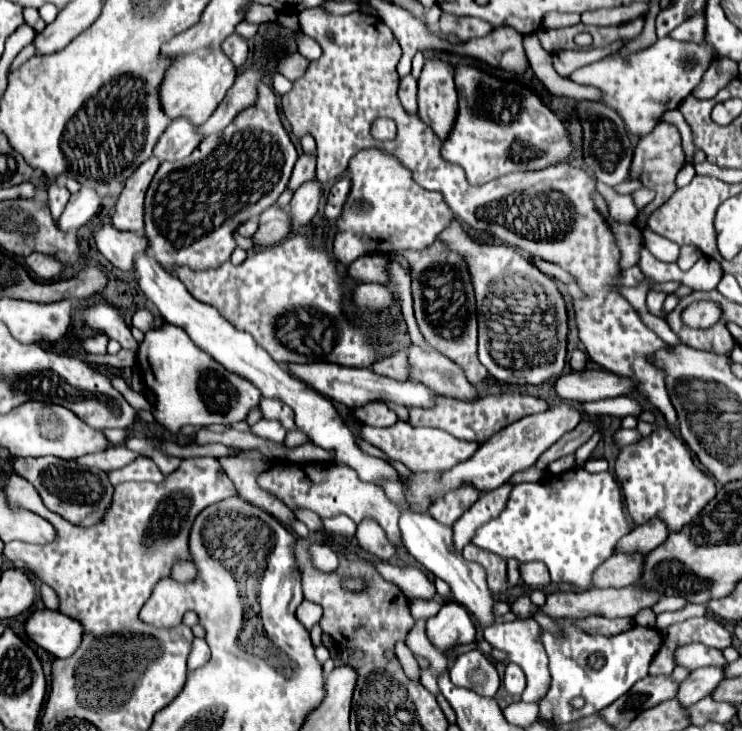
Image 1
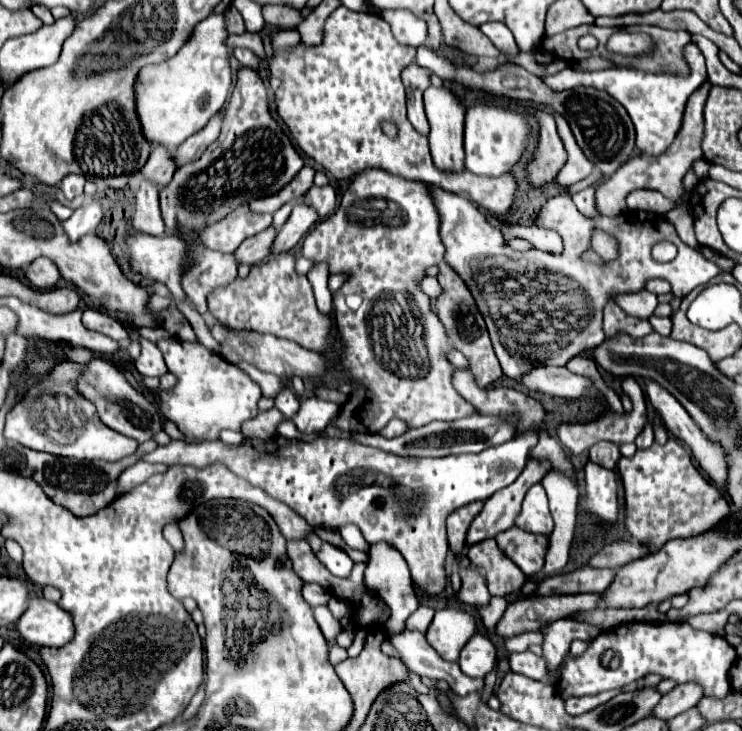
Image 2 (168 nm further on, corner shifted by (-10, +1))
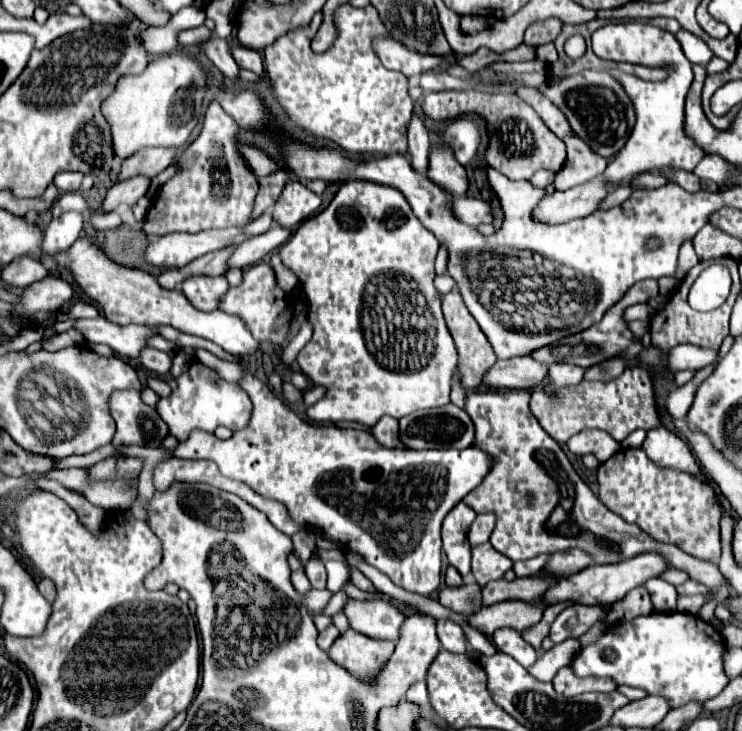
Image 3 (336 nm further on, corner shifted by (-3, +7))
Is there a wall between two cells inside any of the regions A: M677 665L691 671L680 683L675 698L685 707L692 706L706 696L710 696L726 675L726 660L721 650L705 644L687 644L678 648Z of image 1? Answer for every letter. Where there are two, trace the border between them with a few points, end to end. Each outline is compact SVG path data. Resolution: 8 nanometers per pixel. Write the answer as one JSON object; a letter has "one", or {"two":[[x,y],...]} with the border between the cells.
{"A":{"two":[[725,665],[707,665],[697,667],[691,671]]}}

